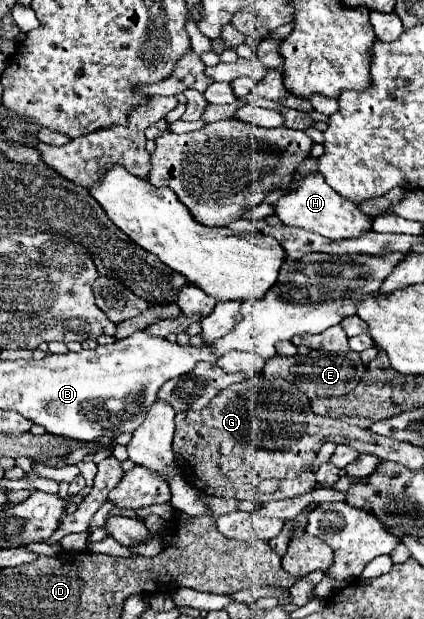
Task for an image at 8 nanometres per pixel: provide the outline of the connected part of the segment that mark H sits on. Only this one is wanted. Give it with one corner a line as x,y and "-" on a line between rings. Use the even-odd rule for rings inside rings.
310,172
306,174
296,190
286,192
276,204
274,204
276,216
286,224
286,226
300,226
304,230
316,232
320,236
326,236
330,240
342,240
342,238
352,238
360,236
362,232
372,228
370,216
362,214
358,206
346,198
342,198
338,192
334,192
326,182
320,172

